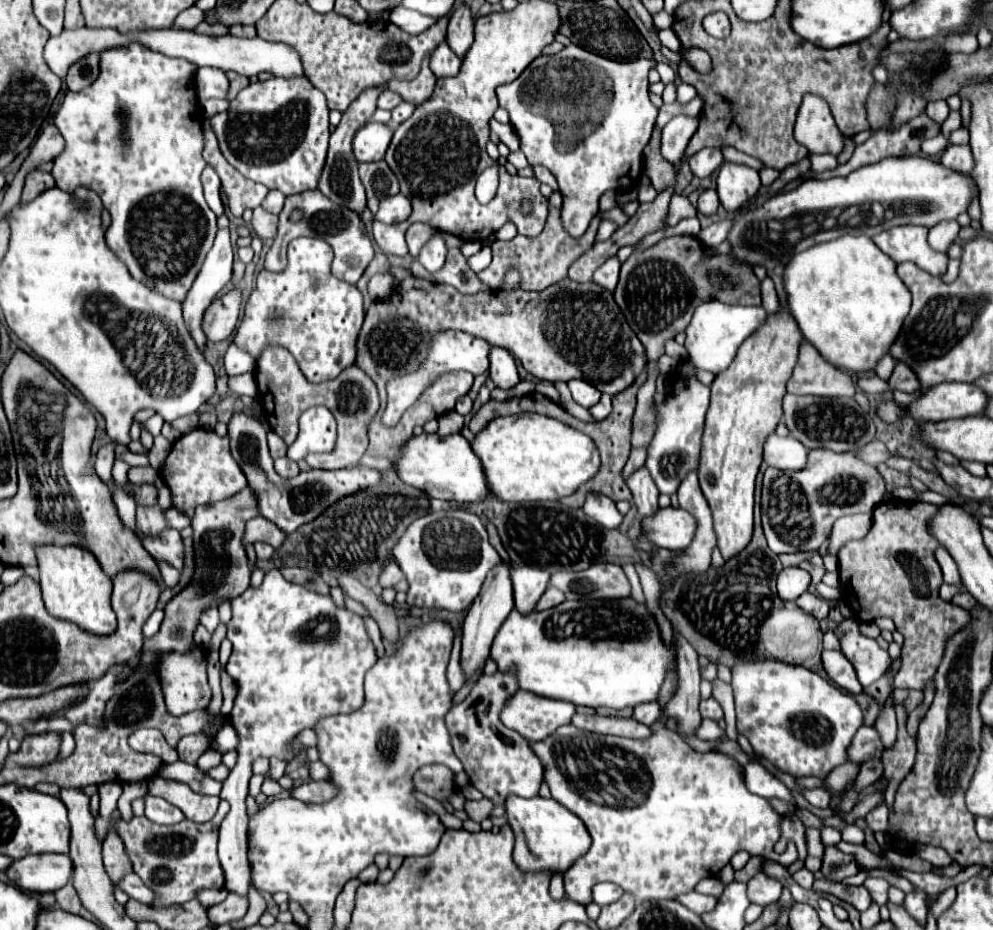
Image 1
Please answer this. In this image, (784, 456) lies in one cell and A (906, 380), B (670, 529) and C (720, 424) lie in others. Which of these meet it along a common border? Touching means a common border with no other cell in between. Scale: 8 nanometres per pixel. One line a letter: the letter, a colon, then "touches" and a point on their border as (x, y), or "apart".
A: apart
B: apart
C: touches (763, 445)

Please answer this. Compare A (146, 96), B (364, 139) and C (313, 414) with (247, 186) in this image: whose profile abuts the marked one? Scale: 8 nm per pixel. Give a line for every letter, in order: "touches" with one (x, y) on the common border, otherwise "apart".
A: touches (204, 142)
B: apart
C: apart

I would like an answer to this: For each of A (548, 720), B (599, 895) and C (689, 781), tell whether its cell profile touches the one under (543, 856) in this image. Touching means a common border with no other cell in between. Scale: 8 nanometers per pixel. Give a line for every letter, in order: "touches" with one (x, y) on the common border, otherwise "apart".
A: apart
B: apart
C: touches (582, 823)

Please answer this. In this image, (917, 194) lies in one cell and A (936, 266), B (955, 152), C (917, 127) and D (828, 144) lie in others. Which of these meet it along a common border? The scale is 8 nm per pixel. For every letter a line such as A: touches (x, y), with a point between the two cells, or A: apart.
A: touches (902, 225)
B: touches (951, 168)
C: touches (864, 165)
D: apart

